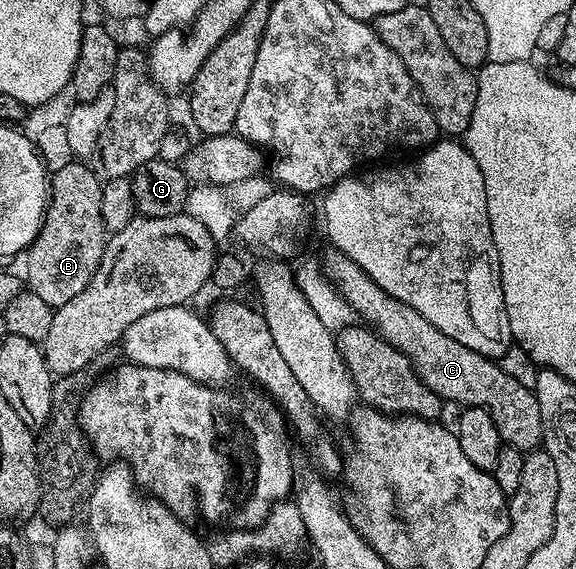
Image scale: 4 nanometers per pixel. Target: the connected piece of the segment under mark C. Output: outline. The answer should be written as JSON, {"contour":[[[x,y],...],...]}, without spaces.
{"contour":[[[328,248],[328,253],[321,257],[321,268],[336,289],[353,307],[355,313],[365,320],[379,336],[393,347],[397,347],[413,363],[415,374],[425,383],[425,387],[433,390],[444,402],[456,401],[459,407],[487,409],[497,423],[497,431],[504,443],[515,449],[535,451],[543,443],[543,424],[541,423],[541,407],[535,398],[535,390],[517,383],[513,375],[505,375],[498,360],[481,355],[477,351],[469,351],[461,343],[449,339],[445,331],[437,331],[425,315],[417,315],[413,307],[401,303],[401,299],[393,299],[353,259]]]}

